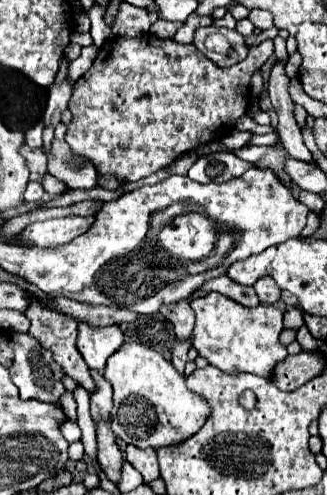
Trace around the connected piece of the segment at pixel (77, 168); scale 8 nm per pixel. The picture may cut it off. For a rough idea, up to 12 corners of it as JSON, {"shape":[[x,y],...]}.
{"shape":[[53,139],[49,173],[71,189],[97,187],[97,171]]}

